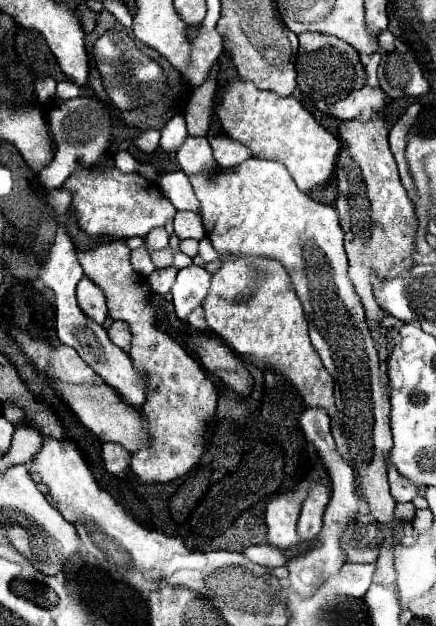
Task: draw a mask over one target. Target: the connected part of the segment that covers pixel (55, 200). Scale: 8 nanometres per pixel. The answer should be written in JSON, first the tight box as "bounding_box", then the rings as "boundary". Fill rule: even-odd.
{"bounding_box":[47,188,71,214],"boundary":[[[59,188],[59,190],[49,190],[47,192],[47,200],[55,208],[57,214],[65,214],[67,208],[69,208],[71,196],[69,196],[69,192],[65,188]]]}

